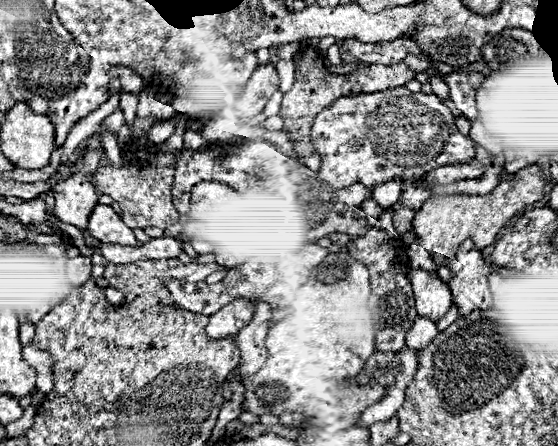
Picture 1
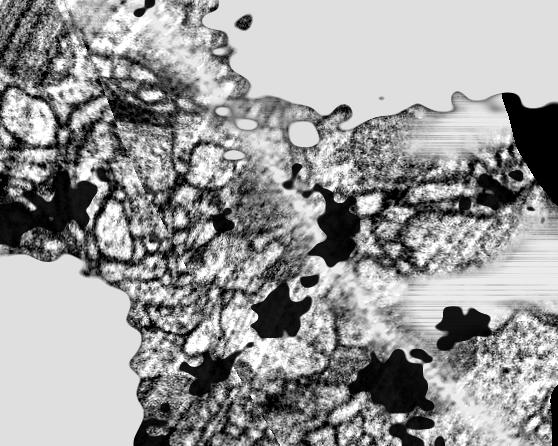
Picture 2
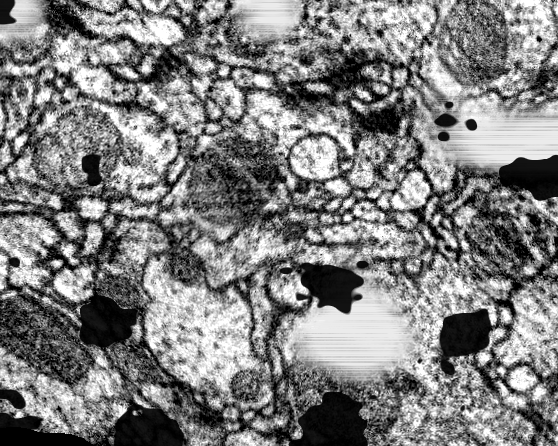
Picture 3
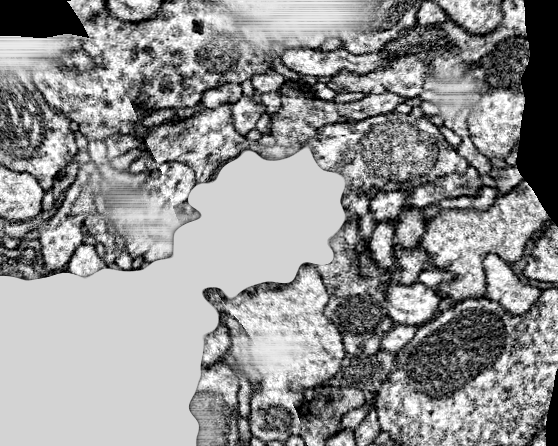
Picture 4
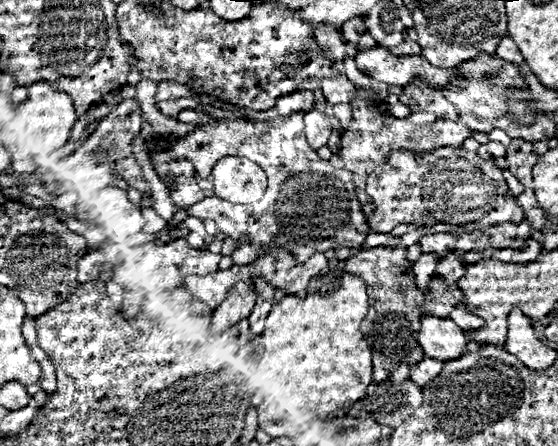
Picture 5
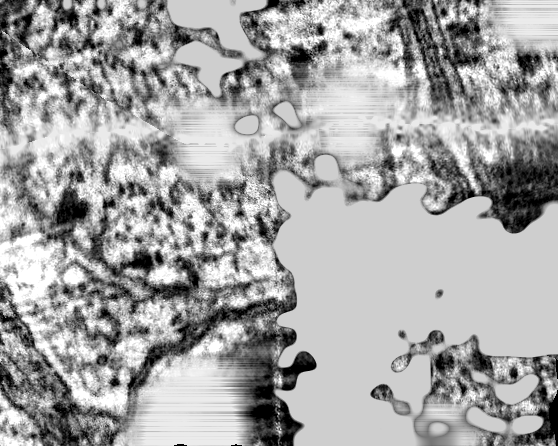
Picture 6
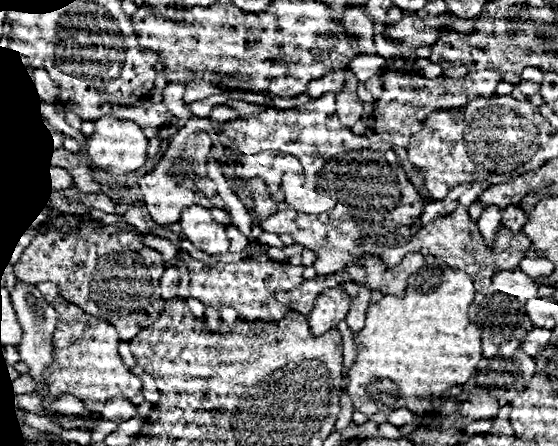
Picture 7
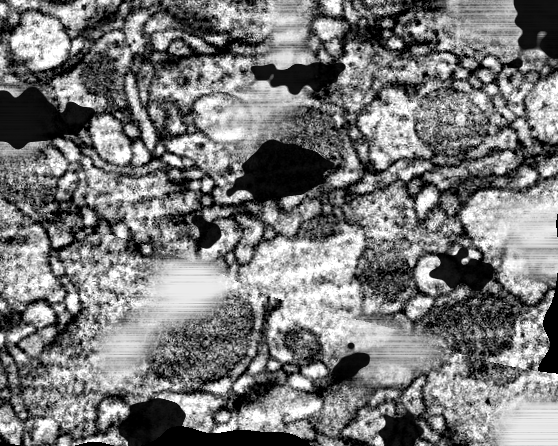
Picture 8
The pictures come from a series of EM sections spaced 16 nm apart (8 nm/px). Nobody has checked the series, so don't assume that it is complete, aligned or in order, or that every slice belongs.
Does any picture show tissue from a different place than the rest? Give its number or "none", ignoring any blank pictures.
6

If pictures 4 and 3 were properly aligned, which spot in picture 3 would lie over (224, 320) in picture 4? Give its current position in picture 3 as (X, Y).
(268, 266)

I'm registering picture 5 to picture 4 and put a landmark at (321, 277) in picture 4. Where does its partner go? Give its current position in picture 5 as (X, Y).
(366, 286)

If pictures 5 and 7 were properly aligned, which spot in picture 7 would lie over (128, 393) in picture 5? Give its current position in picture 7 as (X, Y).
(225, 392)

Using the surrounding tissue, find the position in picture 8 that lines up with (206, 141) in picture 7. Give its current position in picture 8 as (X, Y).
(126, 52)

